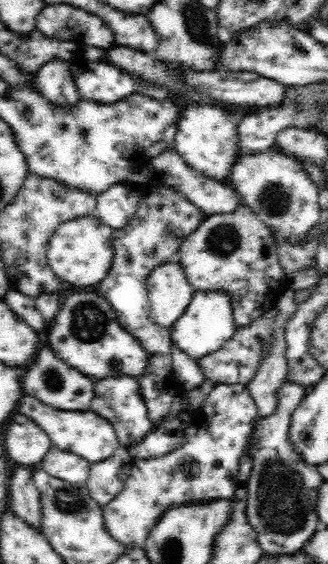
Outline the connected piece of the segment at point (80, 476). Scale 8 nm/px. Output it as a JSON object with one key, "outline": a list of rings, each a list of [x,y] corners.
{"outline":[[[51,447],[39,464],[47,474],[71,484],[85,484],[90,462],[69,450]]]}

